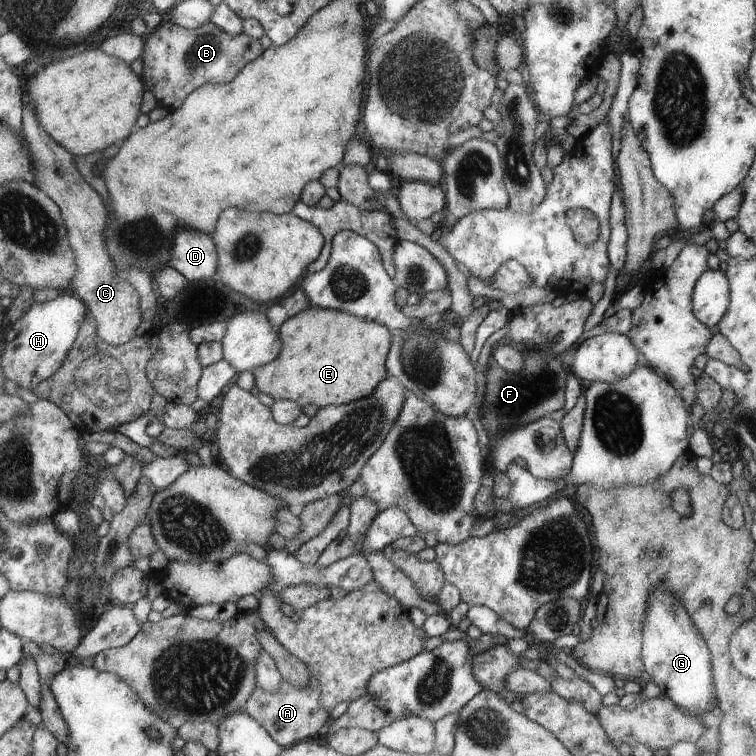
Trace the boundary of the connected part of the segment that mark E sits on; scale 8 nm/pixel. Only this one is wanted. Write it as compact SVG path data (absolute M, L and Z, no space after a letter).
M308 307L286 320L280 326L278 334L283 344L279 357L253 371L256 388L270 395L275 401L292 400L301 408L312 404L318 409L329 405L347 404L374 394L380 382L386 378L384 362L390 348L390 330L380 323L358 318L343 311Z

